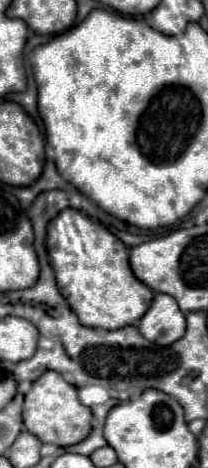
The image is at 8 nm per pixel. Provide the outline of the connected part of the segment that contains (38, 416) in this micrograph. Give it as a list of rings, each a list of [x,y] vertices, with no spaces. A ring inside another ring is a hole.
[[[45,371],[37,381],[33,381],[31,391],[25,395],[23,405],[25,429],[43,443],[69,447],[83,441],[91,431],[91,417],[93,417],[91,409],[85,407],[77,397],[77,387],[67,383],[57,371]]]

